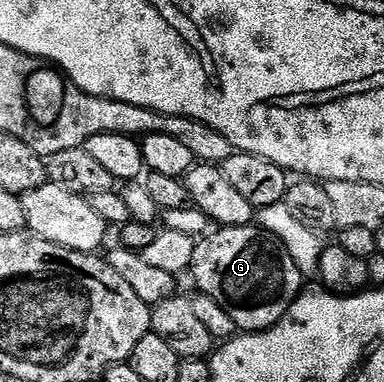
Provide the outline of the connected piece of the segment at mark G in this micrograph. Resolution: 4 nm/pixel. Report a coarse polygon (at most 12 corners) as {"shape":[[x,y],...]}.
{"shape":[[258,225],[200,237],[190,273],[243,332],[273,328],[305,277]]}

